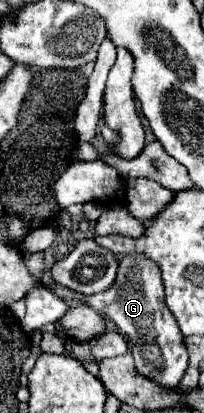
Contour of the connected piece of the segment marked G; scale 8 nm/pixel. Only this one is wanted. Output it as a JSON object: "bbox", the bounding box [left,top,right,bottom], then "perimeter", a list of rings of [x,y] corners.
{"bbox":[54,254,188,388],"perimeter":[[[126,254],[118,262],[118,276],[110,290],[94,296],[78,296],[76,292],[70,292],[68,288],[56,284],[54,292],[62,298],[74,298],[90,304],[98,314],[104,314],[110,318],[120,332],[128,338],[130,354],[136,360],[138,372],[142,376],[168,386],[176,388],[186,372],[188,366],[188,352],[182,342],[182,332],[178,330],[176,318],[172,316],[170,308],[166,306],[166,294],[162,284],[162,274],[158,264],[150,260],[146,254]]]}

